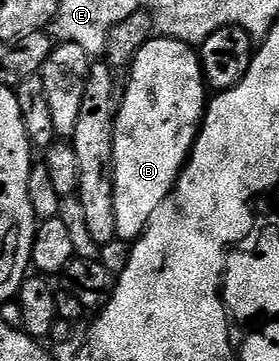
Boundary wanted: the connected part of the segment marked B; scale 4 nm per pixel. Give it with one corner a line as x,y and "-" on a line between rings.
158,35
156,38
150,38
137,52
127,75
129,85
125,88
125,97
122,100
120,97
113,121
115,226
133,224
141,208
149,208
149,212
145,212
145,220
151,222
151,214
159,210
171,190
177,187
177,179
189,161
189,151
197,141
201,119
204,118
207,107
207,85
205,75
201,72
200,55
190,45
173,40
169,36

